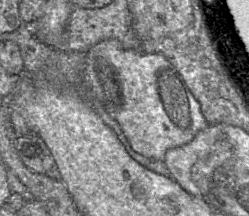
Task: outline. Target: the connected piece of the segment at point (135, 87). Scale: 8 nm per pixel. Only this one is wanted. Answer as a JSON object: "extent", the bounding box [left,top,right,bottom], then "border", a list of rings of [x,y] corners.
{"extent":[84,39,209,161],"border":[[[115,39],[101,41],[86,53],[84,81],[91,94],[118,122],[132,149],[147,158],[163,161],[168,149],[190,142],[199,131],[209,125],[201,113],[200,104],[182,76],[162,54],[125,49]]]}

